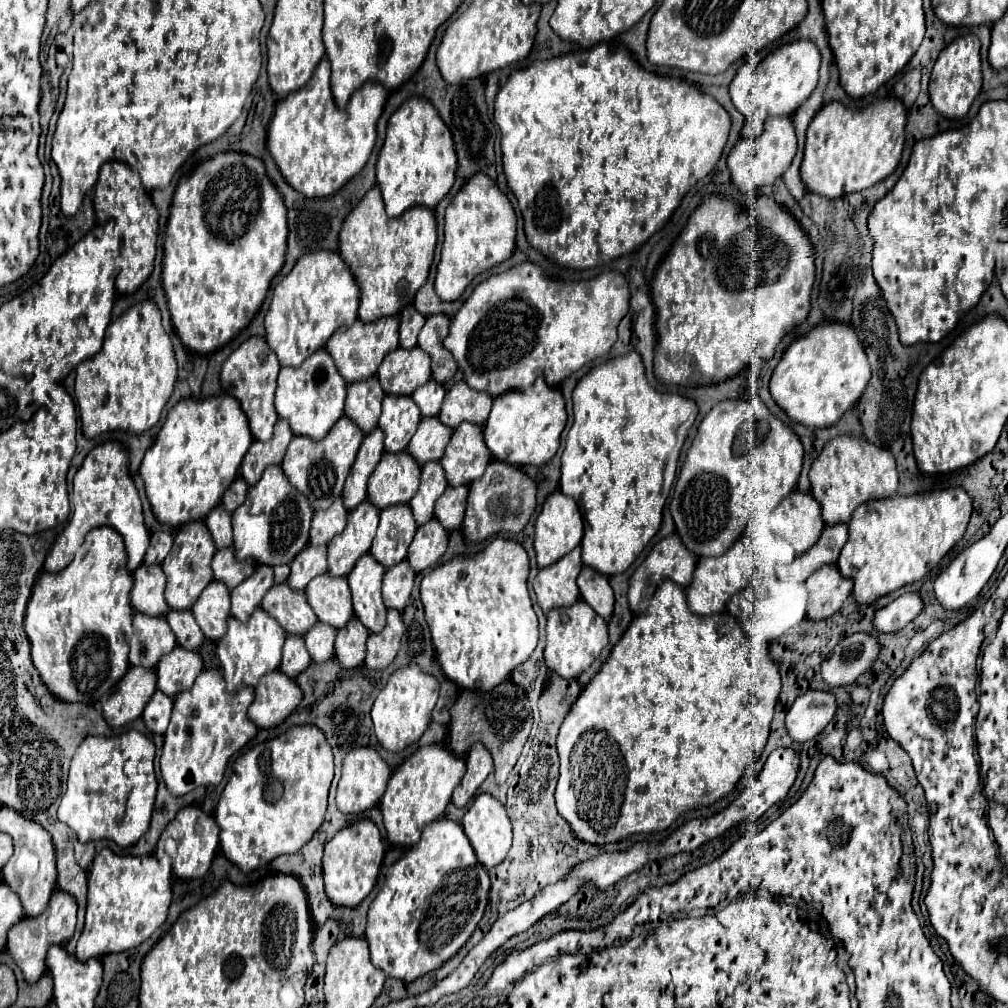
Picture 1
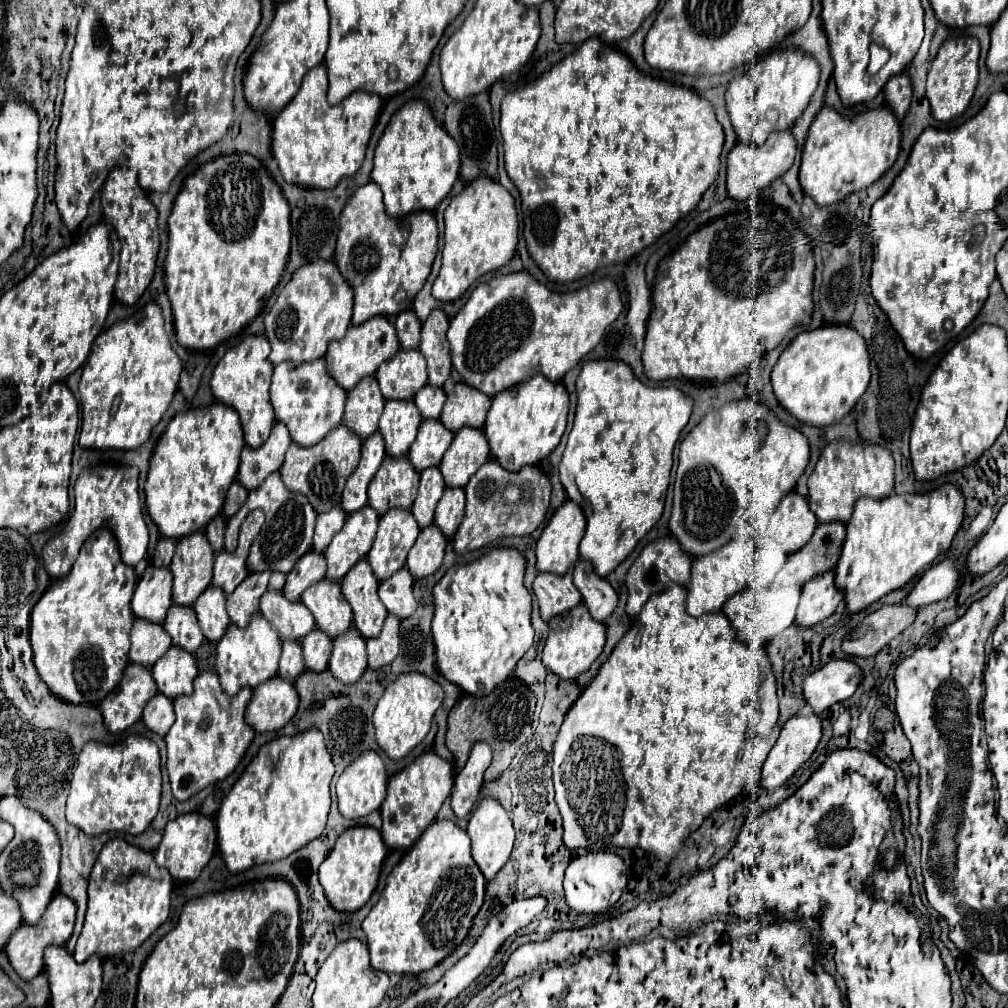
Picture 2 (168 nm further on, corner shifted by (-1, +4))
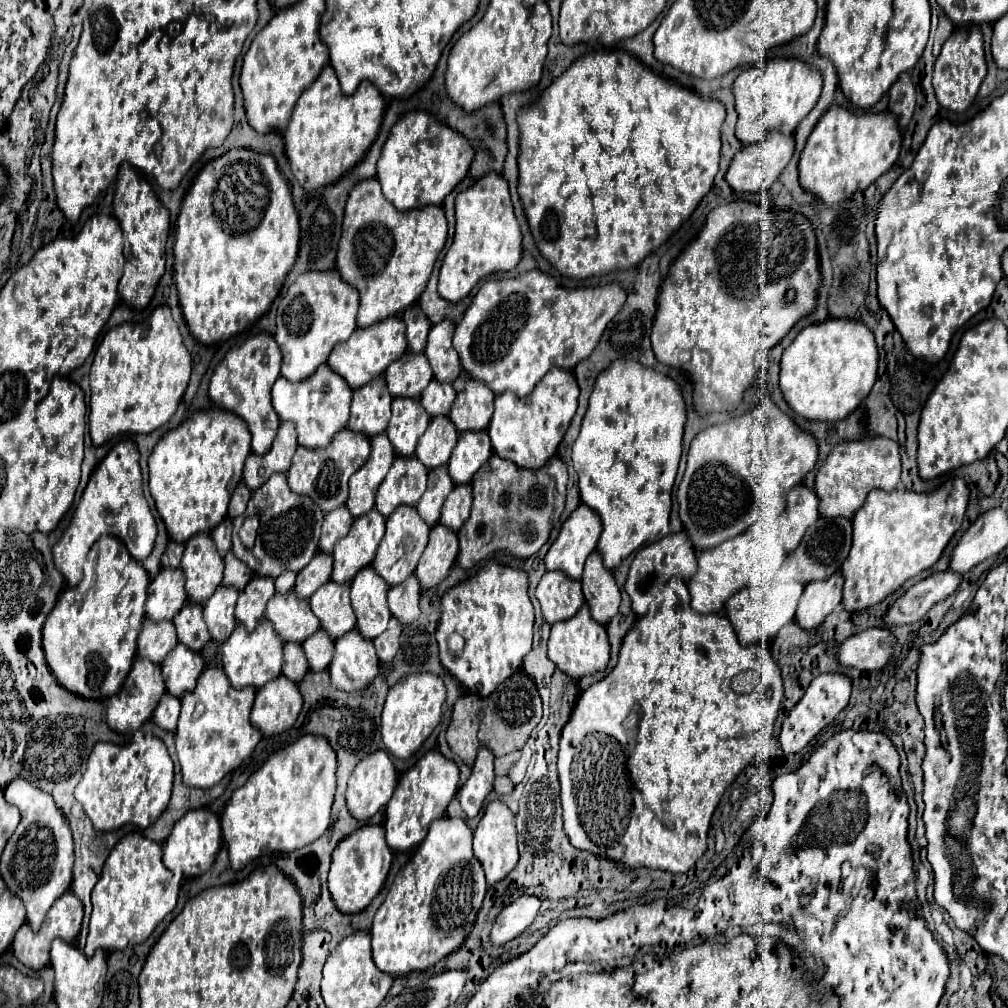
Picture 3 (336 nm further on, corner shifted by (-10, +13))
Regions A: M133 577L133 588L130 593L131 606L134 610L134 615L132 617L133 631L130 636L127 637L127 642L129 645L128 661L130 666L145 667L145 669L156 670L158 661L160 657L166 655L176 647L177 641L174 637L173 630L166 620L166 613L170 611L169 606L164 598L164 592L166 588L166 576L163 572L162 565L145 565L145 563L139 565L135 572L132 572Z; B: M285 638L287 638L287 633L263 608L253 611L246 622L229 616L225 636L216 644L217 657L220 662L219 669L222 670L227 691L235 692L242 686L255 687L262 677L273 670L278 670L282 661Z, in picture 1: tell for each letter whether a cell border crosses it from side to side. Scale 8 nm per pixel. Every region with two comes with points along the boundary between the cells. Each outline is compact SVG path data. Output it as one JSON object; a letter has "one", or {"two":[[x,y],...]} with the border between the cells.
{"A":{"two":[[134,612],[149,614],[164,615]]},"B":"one"}

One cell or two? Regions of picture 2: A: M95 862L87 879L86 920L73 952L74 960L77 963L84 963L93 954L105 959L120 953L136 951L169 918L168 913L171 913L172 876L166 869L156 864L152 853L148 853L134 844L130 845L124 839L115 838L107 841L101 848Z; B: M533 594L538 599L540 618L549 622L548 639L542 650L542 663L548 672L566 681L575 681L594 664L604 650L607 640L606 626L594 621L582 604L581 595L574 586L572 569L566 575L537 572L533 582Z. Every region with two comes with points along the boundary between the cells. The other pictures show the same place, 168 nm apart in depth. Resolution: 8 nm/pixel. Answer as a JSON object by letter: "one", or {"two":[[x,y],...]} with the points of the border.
{"A":"one","B":{"two":[[581,603],[576,604],[548,621]]}}

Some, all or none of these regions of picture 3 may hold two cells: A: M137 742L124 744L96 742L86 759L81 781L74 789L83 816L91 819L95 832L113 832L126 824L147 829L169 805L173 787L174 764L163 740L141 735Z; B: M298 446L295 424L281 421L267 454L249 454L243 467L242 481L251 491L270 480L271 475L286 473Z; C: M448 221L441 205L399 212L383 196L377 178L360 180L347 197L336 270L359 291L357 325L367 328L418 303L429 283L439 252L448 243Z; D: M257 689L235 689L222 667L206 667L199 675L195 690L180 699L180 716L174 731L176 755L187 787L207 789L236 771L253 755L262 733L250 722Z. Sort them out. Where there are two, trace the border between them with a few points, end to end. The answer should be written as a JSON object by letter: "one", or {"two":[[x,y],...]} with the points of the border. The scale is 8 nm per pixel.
{"A":"one","B":"one","C":"one","D":"one"}

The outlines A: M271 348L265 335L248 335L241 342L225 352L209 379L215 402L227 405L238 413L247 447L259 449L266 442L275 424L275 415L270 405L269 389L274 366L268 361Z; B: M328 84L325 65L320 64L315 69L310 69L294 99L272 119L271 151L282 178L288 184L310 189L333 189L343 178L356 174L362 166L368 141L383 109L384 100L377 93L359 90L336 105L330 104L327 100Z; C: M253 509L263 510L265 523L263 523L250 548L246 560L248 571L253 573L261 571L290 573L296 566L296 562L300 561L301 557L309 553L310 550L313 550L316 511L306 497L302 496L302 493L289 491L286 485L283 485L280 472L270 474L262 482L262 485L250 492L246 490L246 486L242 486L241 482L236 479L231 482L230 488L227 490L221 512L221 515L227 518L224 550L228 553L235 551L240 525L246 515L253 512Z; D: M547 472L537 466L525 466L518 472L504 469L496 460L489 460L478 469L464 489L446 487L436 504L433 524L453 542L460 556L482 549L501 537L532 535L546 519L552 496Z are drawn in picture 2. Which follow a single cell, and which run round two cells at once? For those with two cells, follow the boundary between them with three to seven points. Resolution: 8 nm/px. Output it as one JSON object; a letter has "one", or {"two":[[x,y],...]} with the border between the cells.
{"A":"one","B":"one","C":{"two":[[249,492],[244,503],[227,519]]},"D":{"two":[[464,489],[464,512],[451,538],[452,540]]}}

